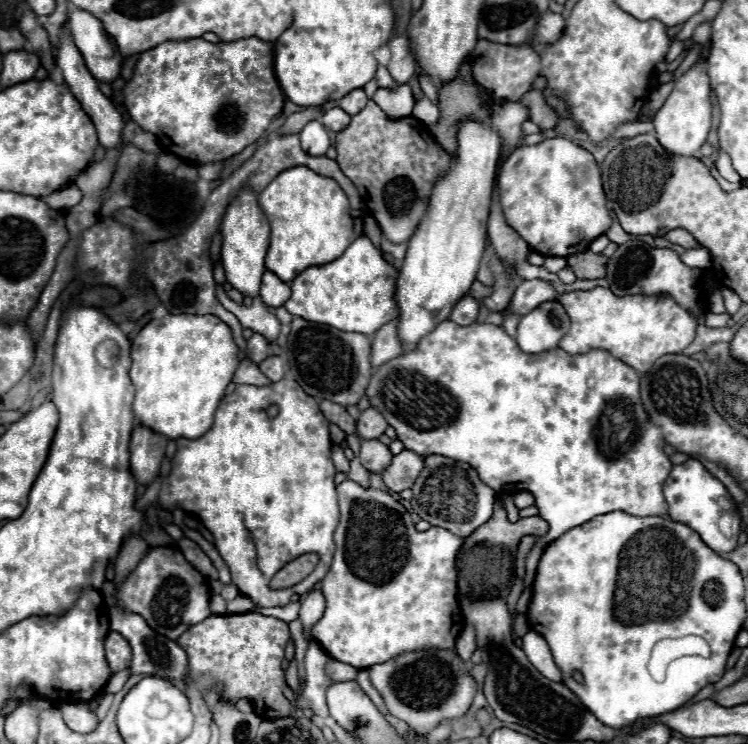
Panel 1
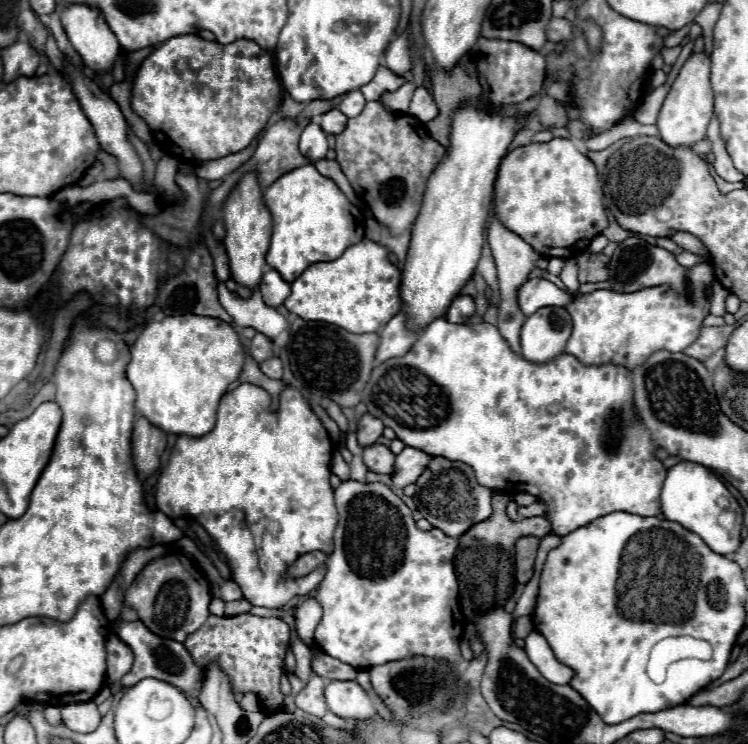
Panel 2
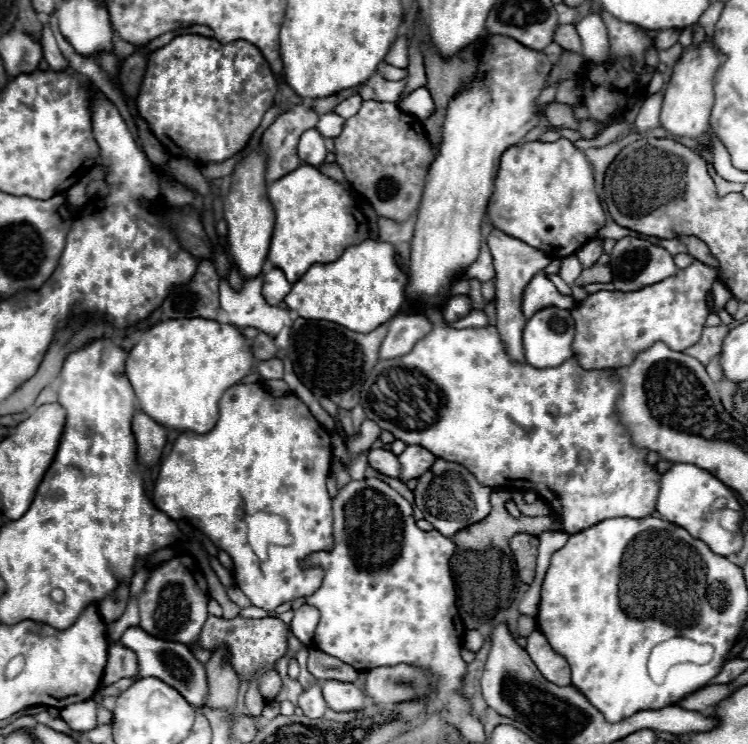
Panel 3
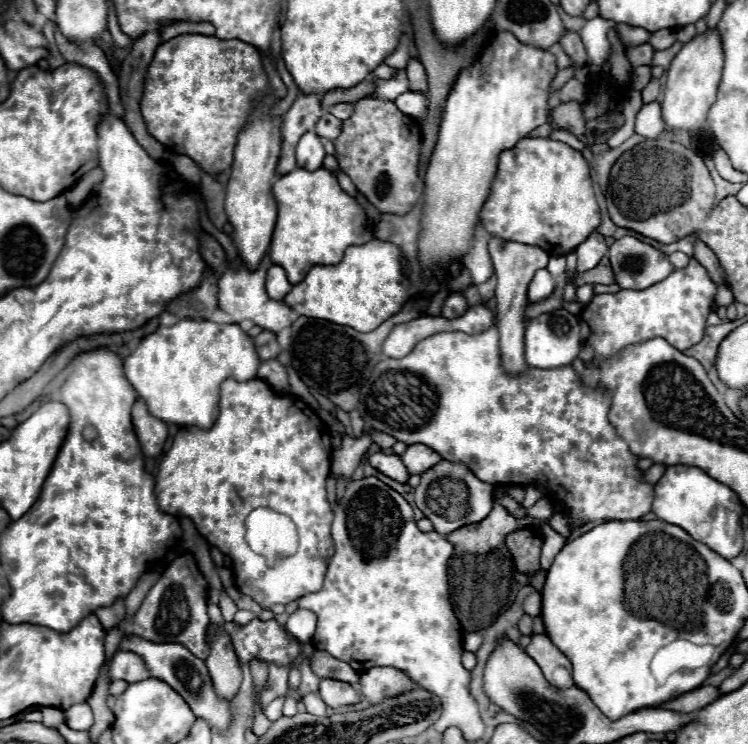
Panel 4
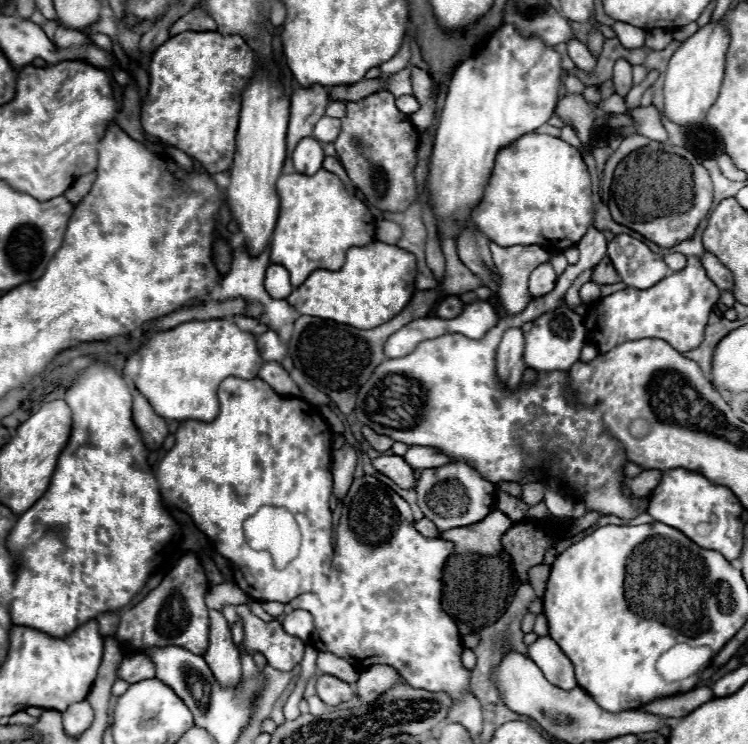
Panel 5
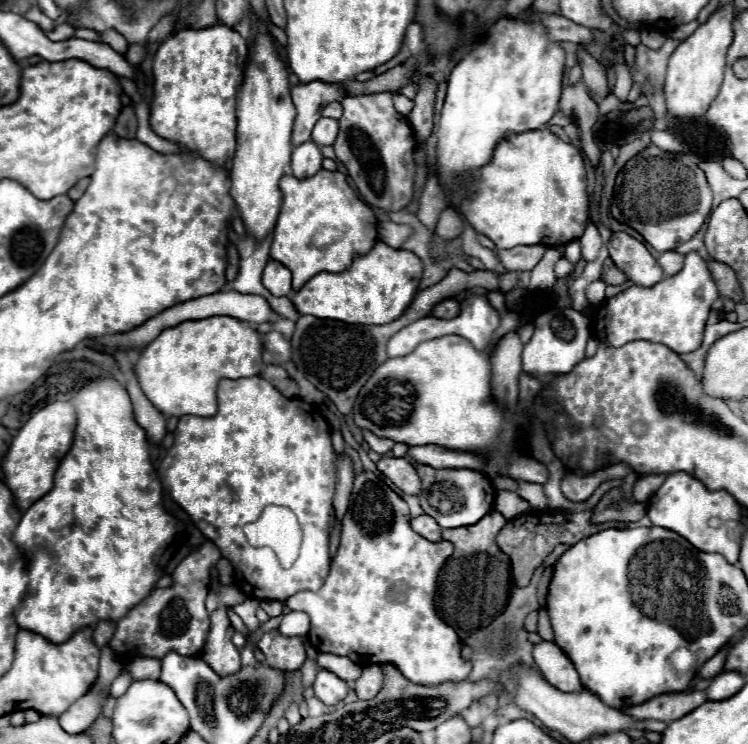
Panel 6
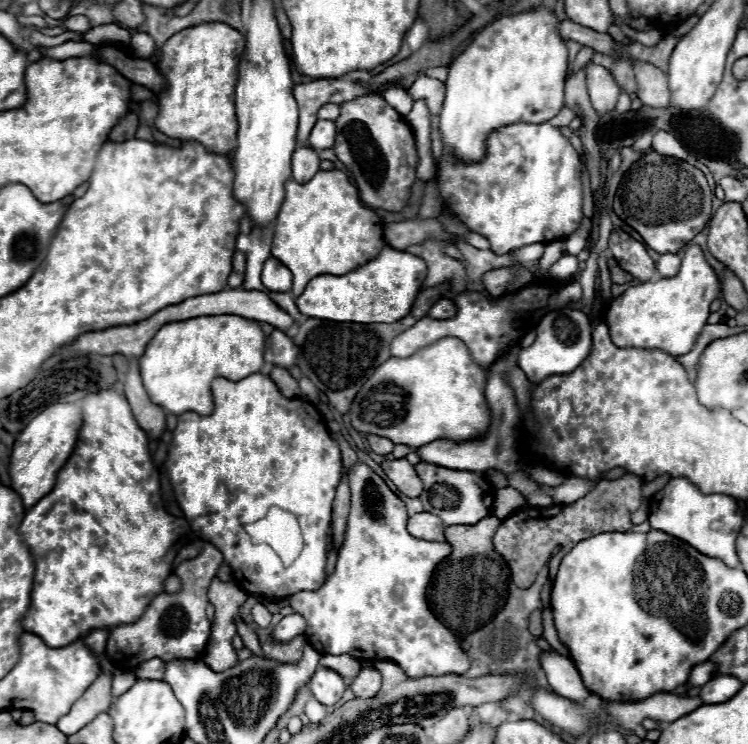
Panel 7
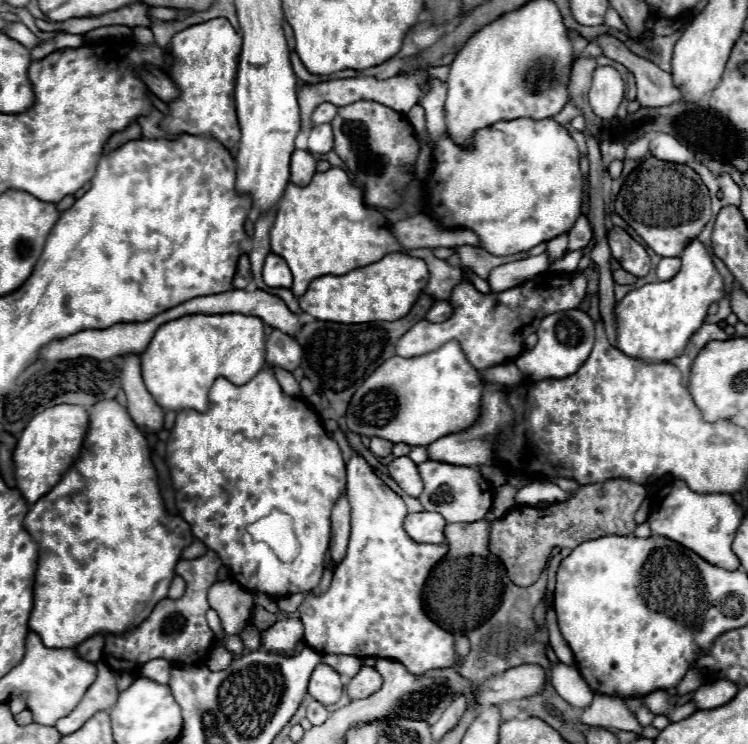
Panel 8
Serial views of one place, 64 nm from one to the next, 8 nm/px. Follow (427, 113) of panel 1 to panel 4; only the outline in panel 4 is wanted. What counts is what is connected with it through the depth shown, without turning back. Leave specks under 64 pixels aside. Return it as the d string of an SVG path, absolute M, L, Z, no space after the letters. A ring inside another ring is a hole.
M406 92L406 94L398 96L394 102L408 116L424 116L426 108L428 108L426 96L418 94L418 92Z

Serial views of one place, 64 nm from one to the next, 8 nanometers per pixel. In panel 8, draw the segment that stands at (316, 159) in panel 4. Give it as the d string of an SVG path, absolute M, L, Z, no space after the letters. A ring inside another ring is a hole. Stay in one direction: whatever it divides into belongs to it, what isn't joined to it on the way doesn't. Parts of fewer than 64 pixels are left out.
M294 150L290 164L290 182L296 186L310 184L316 174L316 158L306 150Z

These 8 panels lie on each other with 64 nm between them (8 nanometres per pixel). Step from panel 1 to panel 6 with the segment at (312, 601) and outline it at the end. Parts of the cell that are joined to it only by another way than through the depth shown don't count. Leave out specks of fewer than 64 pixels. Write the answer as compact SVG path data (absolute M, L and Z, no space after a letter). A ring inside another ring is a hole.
M290 612L290 614L284 614L278 630L282 636L286 638L292 638L292 636L306 636L308 634L308 628L310 628L310 618L302 612Z

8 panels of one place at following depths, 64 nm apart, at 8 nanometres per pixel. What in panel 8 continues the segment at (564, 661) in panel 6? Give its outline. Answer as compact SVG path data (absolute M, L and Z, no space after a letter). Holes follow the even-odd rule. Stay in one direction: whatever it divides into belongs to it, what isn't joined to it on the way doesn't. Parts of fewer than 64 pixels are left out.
M560 662L556 666L552 666L550 684L574 708L588 708L594 698L594 692L590 690L590 686L586 686L580 672L576 668L570 668Z

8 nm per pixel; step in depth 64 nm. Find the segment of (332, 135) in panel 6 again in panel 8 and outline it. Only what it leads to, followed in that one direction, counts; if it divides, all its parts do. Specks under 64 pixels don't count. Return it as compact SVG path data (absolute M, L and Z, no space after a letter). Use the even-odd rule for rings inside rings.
M330 124L314 126L308 138L308 150L312 154L326 154L332 150L332 128Z

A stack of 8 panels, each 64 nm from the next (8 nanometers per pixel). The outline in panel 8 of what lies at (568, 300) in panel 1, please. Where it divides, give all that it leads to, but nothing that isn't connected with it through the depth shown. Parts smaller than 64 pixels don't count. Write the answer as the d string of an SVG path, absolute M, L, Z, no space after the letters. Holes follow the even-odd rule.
M692 240L682 252L682 268L668 282L654 282L628 292L616 304L618 316L618 348L632 358L642 358L648 364L658 364L680 356L690 336L702 326L712 302L728 296L722 276L712 264L706 246Z

